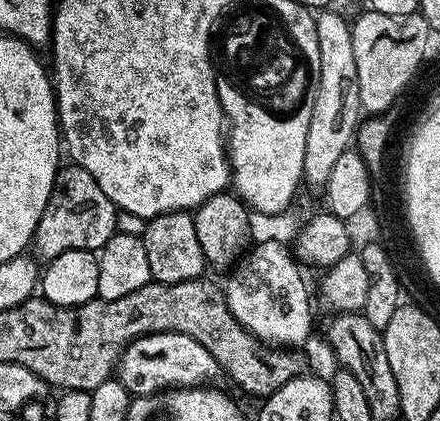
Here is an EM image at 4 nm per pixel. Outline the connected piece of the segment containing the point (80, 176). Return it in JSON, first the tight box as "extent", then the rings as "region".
{"extent":[32,166,118,262],"region":[[[76,166],[62,167],[53,186],[53,197],[47,202],[47,210],[33,235],[32,247],[37,248],[36,255],[45,262],[54,260],[59,254],[67,254],[67,250],[96,253],[117,235],[117,216],[118,208],[107,194],[103,194],[103,190],[99,190],[99,182],[95,182],[87,170]]]}

